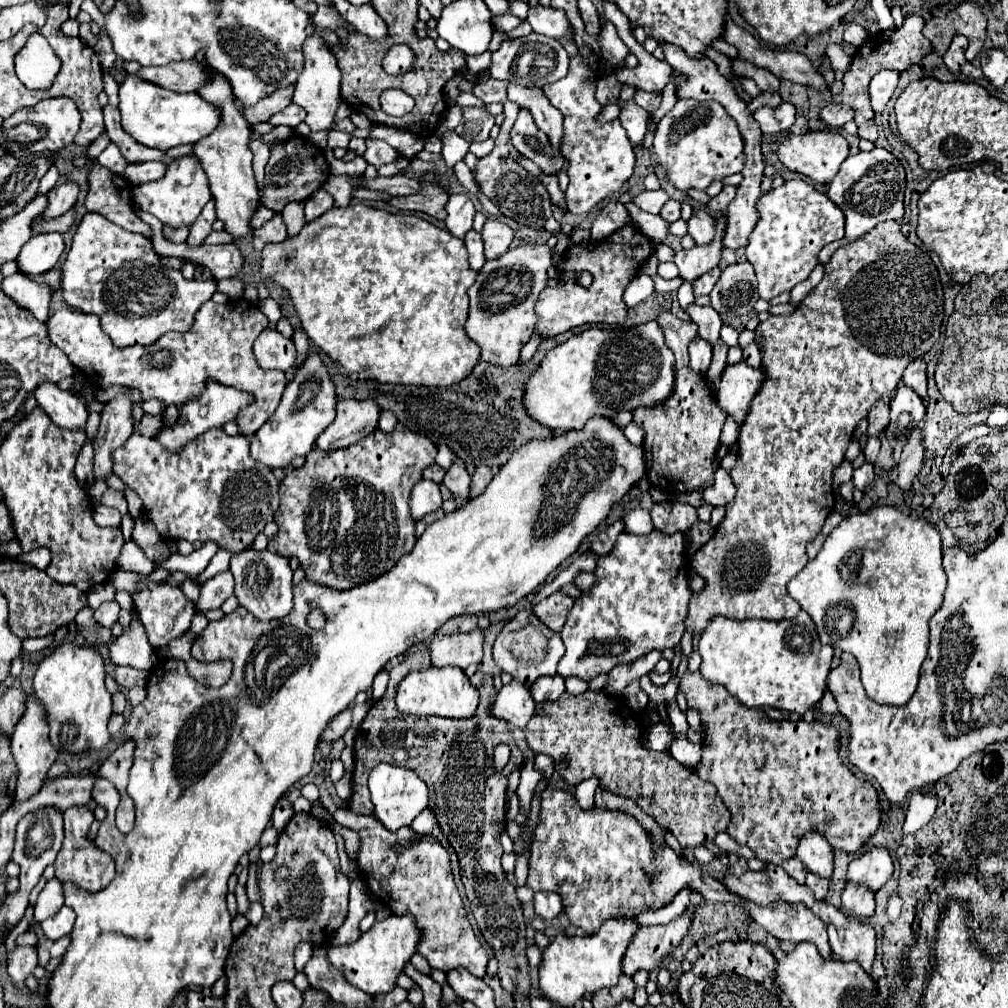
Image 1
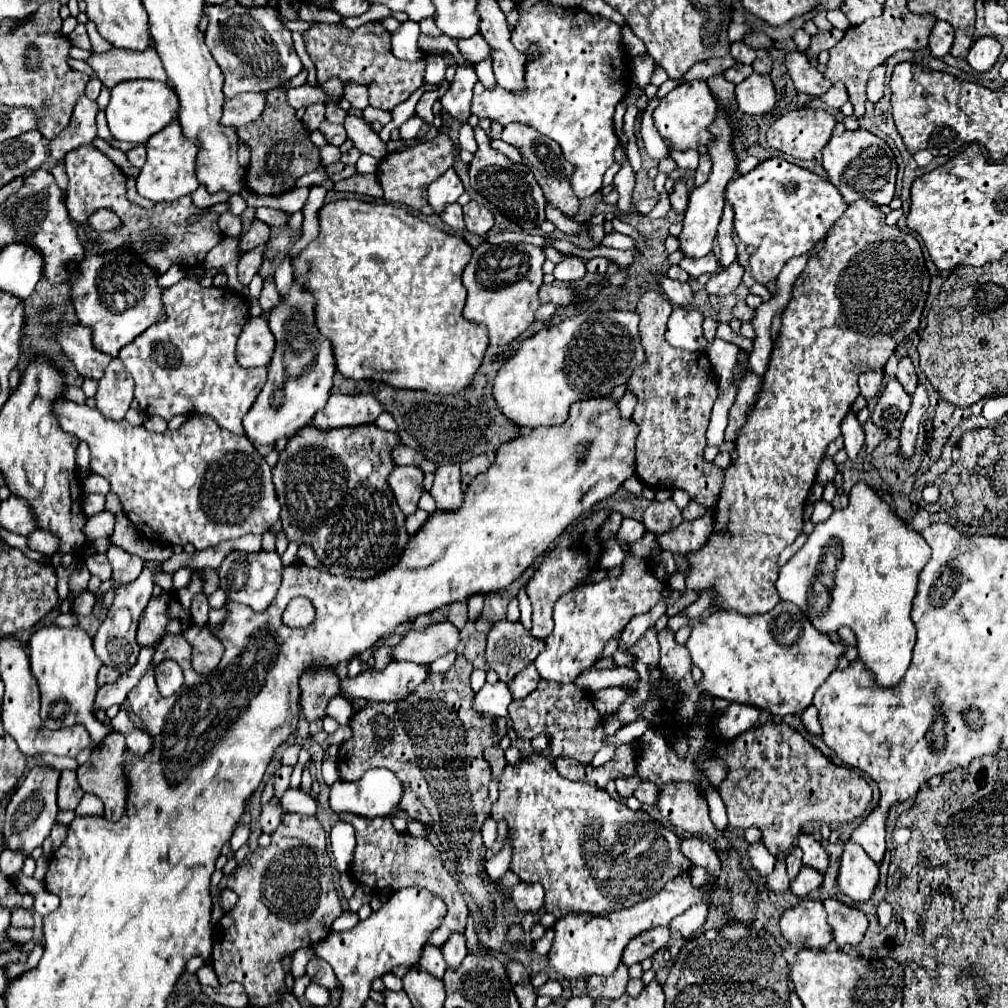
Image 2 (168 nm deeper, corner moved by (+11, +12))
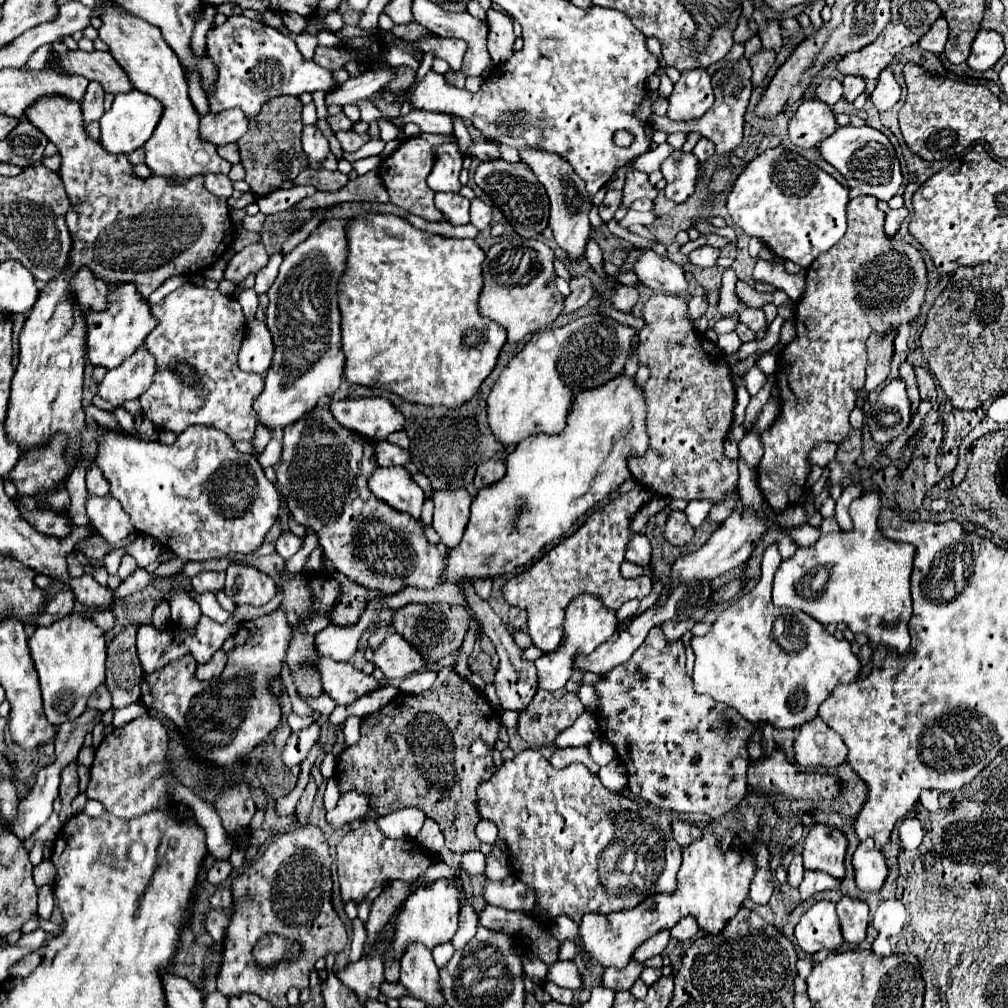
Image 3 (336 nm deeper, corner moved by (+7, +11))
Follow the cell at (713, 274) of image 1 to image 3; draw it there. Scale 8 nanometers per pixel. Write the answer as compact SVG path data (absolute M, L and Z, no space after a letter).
M702 246L702 248L696 248L694 252L690 252L690 262L692 264L696 264L696 266L700 266L700 268L710 268L710 266L714 266L716 264L716 260L718 260L718 256L720 256L720 250L718 248L712 248L712 246Z

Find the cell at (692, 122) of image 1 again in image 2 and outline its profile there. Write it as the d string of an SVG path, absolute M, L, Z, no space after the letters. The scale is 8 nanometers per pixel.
M690 81L672 89L664 99L660 99L660 105L652 113L652 119L660 137L670 141L672 151L688 151L708 147L712 141L716 141L716 137L708 131L716 119L716 109L718 103L712 91L708 91L708 85L704 81Z

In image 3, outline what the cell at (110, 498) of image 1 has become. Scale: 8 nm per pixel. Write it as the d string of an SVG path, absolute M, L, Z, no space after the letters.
M92 466L90 472L86 474L86 488L92 496L106 496L110 494L110 484L102 476L102 470L98 466Z

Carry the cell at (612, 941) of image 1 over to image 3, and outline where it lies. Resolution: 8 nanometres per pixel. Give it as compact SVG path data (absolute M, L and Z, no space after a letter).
M704 832L698 840L682 848L682 864L676 874L676 890L672 894L652 894L638 906L622 910L622 924L618 930L610 926L606 914L588 914L580 924L580 942L588 956L604 968L624 968L634 950L654 936L658 930L674 928L682 918L692 916L706 934L720 934L726 922L740 910L748 896L750 882L756 872L756 860L744 846L720 848L720 836Z

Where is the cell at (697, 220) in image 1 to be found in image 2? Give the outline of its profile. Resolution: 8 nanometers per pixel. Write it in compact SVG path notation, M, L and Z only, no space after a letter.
M676 181L676 187L670 193L670 203L676 213L684 213L688 209L688 189L682 181Z

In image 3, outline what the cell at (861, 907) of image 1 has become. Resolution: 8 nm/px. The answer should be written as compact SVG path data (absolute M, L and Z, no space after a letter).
M864 840L854 854L856 884L864 892L878 892L888 876L884 854L874 846L874 840Z

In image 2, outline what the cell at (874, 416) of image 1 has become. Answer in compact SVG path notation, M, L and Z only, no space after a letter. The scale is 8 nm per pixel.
M868 371L868 373L860 375L860 393L866 401L874 399L880 393L882 377L884 377L882 371Z

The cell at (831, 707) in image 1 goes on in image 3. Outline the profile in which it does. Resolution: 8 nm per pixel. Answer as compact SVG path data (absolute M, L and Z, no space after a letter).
M820 718L812 724L804 724L796 730L794 738L794 762L804 768L828 766L836 768L846 762L848 748L840 734L836 734Z

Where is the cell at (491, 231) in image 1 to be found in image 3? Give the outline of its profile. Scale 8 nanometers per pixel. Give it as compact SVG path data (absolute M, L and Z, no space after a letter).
M474 198L472 200L472 220L470 224L474 224L478 230L484 230L490 226L490 220L492 220L492 210L488 204L484 204L480 198Z

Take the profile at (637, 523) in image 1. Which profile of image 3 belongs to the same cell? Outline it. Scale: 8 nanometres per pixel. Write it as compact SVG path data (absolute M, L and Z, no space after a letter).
M638 534L632 538L632 544L628 546L628 552L626 552L626 560L640 568L650 566L650 540L644 534Z

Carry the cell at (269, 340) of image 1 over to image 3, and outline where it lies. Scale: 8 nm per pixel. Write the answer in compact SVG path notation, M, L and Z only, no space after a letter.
M252 320L246 326L244 342L238 354L238 366L244 372L256 372L264 376L266 370L270 368L272 356L274 356L274 344L272 344L272 336L266 324Z

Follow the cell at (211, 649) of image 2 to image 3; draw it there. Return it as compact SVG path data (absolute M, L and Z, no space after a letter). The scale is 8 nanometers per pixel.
M218 650L210 658L210 662L206 662L204 666L198 666L196 668L196 678L198 680L210 680L214 676L220 676L222 670L224 670L224 666L226 666L226 652L224 650Z

